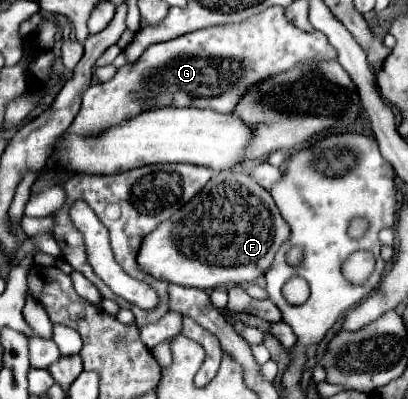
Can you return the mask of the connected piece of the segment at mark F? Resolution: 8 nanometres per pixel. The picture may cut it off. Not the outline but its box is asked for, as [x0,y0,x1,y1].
[138,169,288,289]

